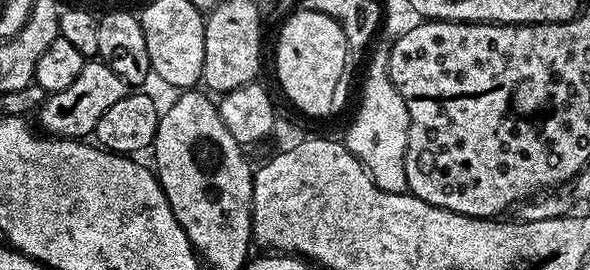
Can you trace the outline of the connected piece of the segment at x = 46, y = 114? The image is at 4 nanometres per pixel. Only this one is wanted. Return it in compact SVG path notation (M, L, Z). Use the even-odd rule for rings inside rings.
M99 59L85 60L82 67L82 75L66 87L66 91L47 94L44 102L39 105L38 115L40 115L39 128L45 134L57 139L71 137L73 139L84 139L95 134L98 119L102 119L102 111L108 110L118 99L122 99L130 92L130 87L103 61Z

